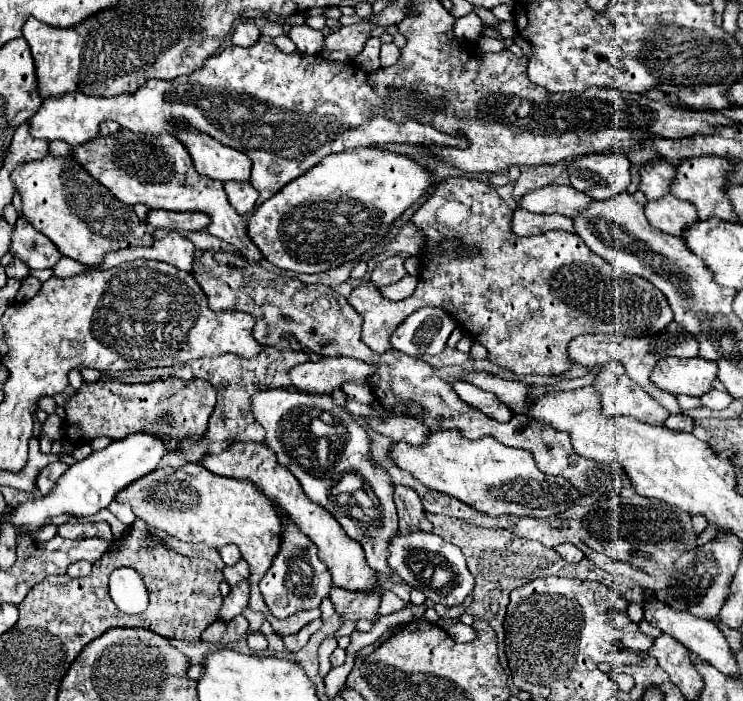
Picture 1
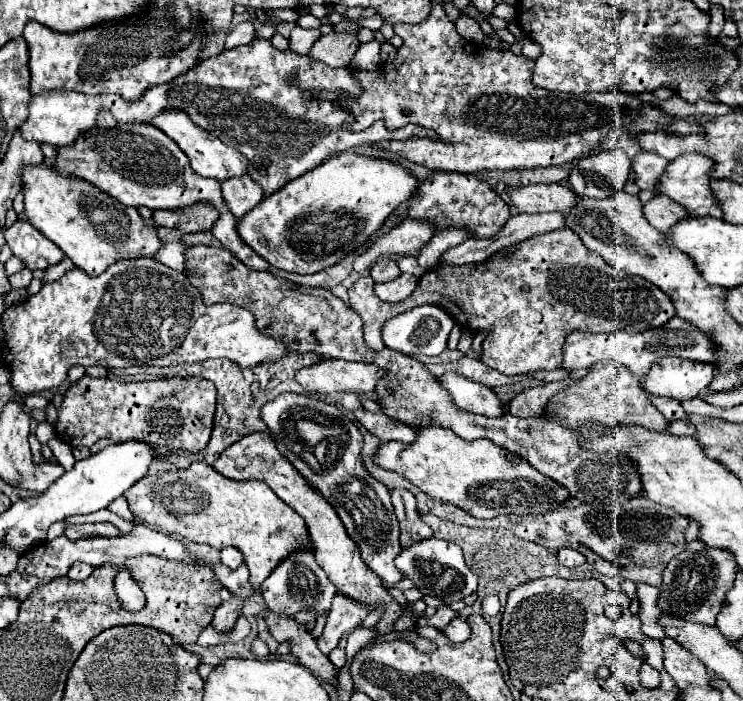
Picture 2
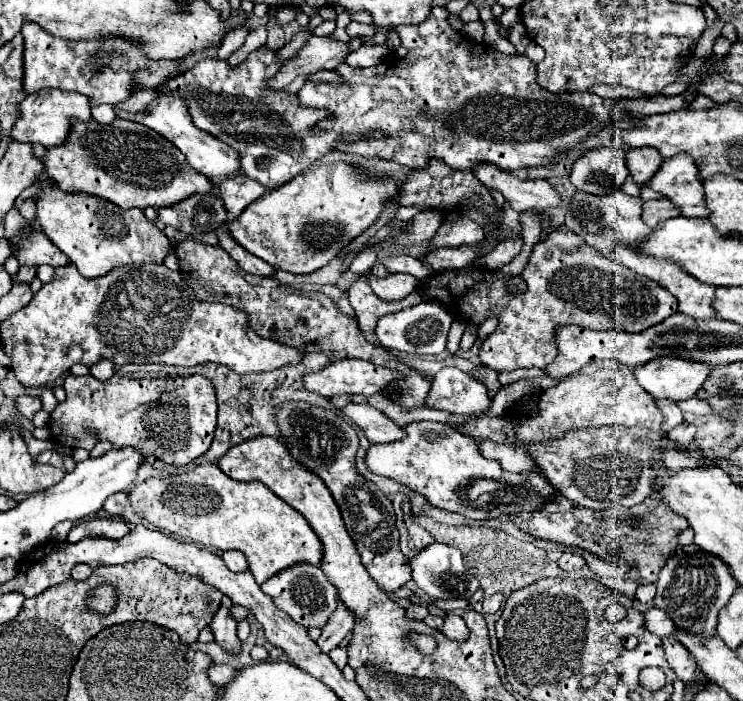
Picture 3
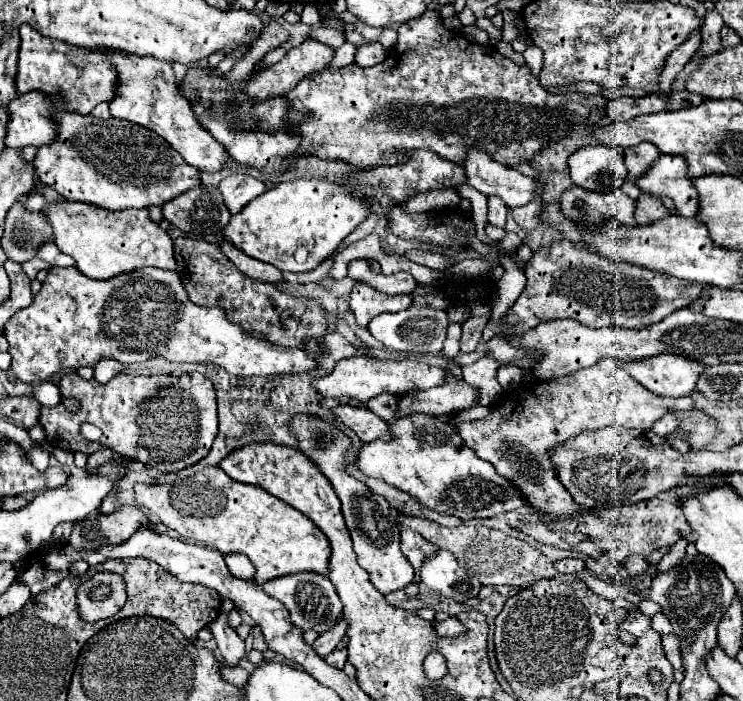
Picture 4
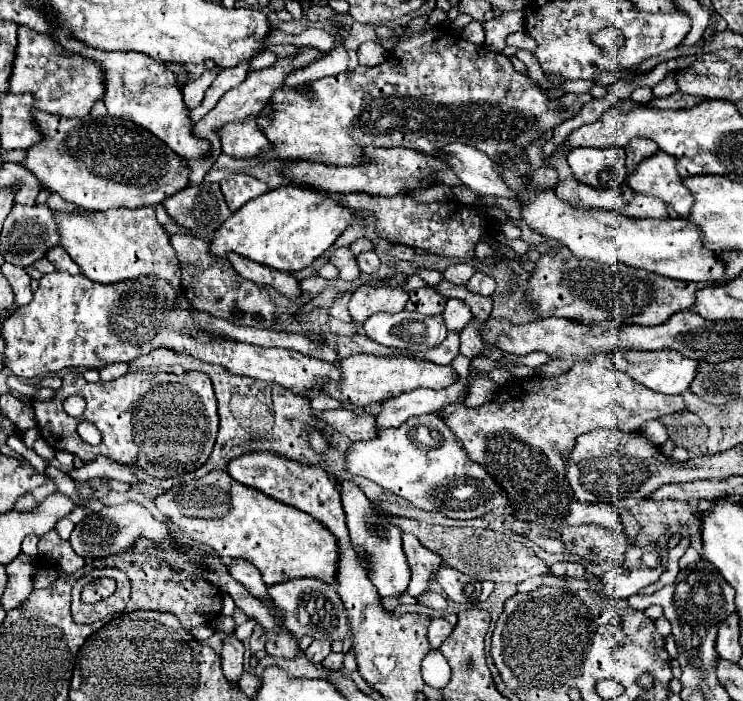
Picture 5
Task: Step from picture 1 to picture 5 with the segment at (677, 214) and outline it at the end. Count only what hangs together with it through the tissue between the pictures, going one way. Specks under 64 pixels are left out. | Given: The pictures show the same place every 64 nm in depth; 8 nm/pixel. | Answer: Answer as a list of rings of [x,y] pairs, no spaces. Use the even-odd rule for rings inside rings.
[[[636,196],[624,210],[630,218],[668,218],[666,204],[654,196]]]

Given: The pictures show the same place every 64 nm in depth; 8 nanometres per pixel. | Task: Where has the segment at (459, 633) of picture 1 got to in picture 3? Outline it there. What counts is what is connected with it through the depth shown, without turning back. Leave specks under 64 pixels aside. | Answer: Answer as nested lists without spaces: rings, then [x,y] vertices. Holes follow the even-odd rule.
[[[450,614],[440,630],[450,632],[452,640],[466,640],[468,638],[468,626],[462,620],[462,616],[458,616],[458,614]]]

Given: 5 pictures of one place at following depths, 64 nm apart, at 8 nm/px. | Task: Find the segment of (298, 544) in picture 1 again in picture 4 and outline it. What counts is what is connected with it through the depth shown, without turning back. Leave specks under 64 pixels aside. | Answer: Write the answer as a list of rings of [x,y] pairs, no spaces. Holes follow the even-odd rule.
[[[302,572],[296,576],[280,576],[280,580],[270,580],[268,584],[262,586],[262,590],[280,600],[284,604],[284,608],[290,612],[292,622],[302,628],[302,630],[316,630],[318,634],[330,630],[336,620],[342,614],[342,602],[336,594],[336,588],[332,586],[332,582],[326,576],[320,576],[316,572]]]

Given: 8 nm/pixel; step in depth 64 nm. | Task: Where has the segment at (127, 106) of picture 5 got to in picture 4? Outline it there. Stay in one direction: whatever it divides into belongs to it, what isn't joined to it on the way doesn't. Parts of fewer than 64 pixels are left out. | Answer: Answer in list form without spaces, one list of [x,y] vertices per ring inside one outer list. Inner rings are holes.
[[[120,50],[110,52],[110,58],[120,74],[116,98],[110,102],[110,112],[114,118],[122,118],[150,128],[152,132],[162,136],[174,150],[178,150],[190,166],[198,168],[200,172],[222,172],[224,166],[228,166],[230,156],[226,148],[198,124],[192,114],[190,102],[178,92],[172,64]]]

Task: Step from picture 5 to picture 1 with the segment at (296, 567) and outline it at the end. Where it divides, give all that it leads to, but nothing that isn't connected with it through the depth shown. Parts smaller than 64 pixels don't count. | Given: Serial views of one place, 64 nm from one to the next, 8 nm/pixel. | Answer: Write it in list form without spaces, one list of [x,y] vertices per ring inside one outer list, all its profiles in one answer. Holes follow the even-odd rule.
[[[184,464],[180,468],[158,468],[152,474],[134,480],[132,484],[128,484],[128,488],[120,490],[116,494],[116,502],[130,504],[136,518],[144,520],[152,530],[164,532],[182,542],[206,544],[212,548],[236,544],[252,572],[250,608],[263,612],[279,636],[295,634],[308,623],[321,617],[321,611],[317,608],[297,612],[282,621],[272,616],[266,608],[258,590],[258,580],[266,574],[272,558],[278,552],[282,532],[280,512],[284,510],[276,502],[268,500],[248,480],[216,476],[200,464]]]

